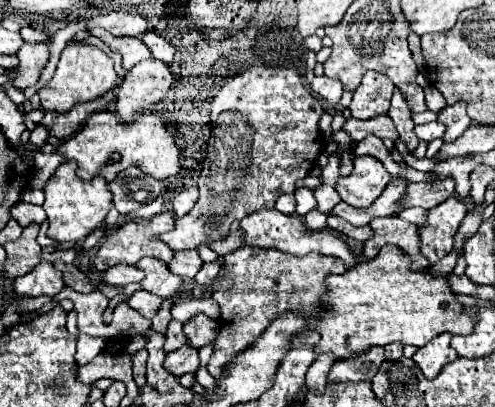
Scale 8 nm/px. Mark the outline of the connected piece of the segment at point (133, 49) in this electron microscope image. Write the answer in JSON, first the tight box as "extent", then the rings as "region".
{"extent":[88,27,152,71],"region":[[[100,27],[90,29],[88,33],[94,35],[94,37],[98,37],[98,39],[102,39],[112,51],[118,51],[124,57],[122,59],[122,65],[124,65],[126,71],[132,69],[136,63],[152,57],[150,49],[140,39],[136,39],[136,37],[114,37],[106,29]]]}

